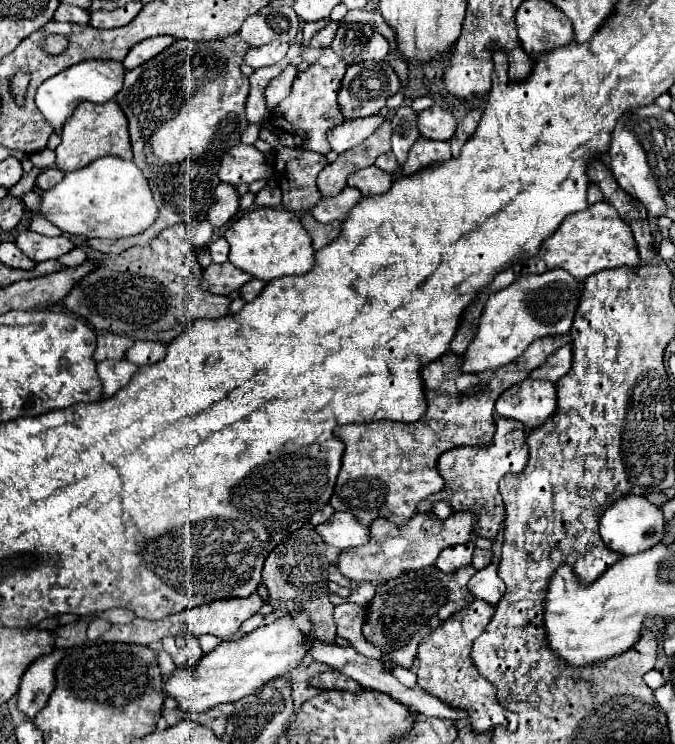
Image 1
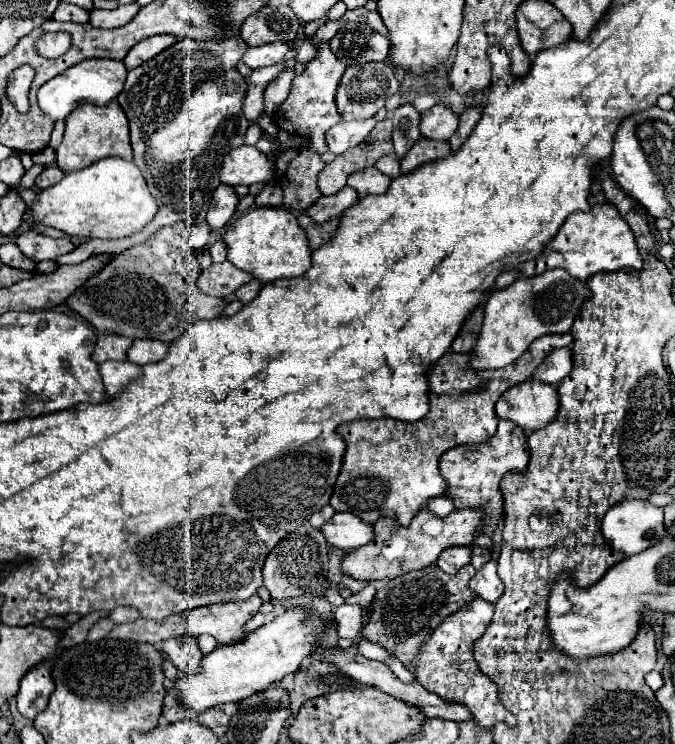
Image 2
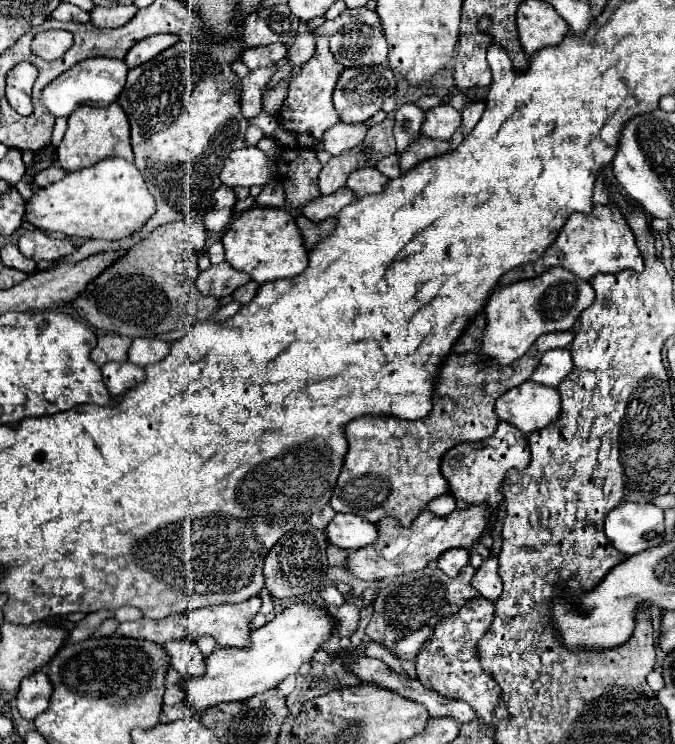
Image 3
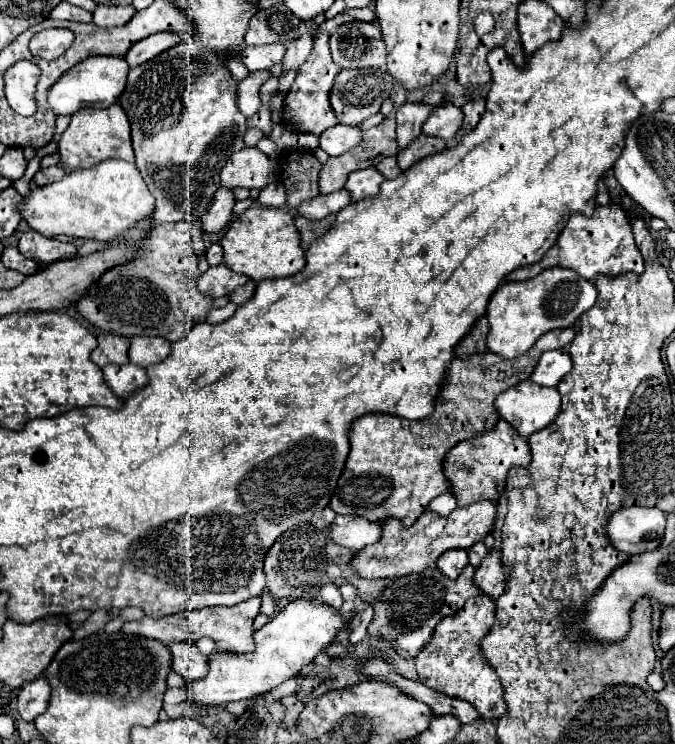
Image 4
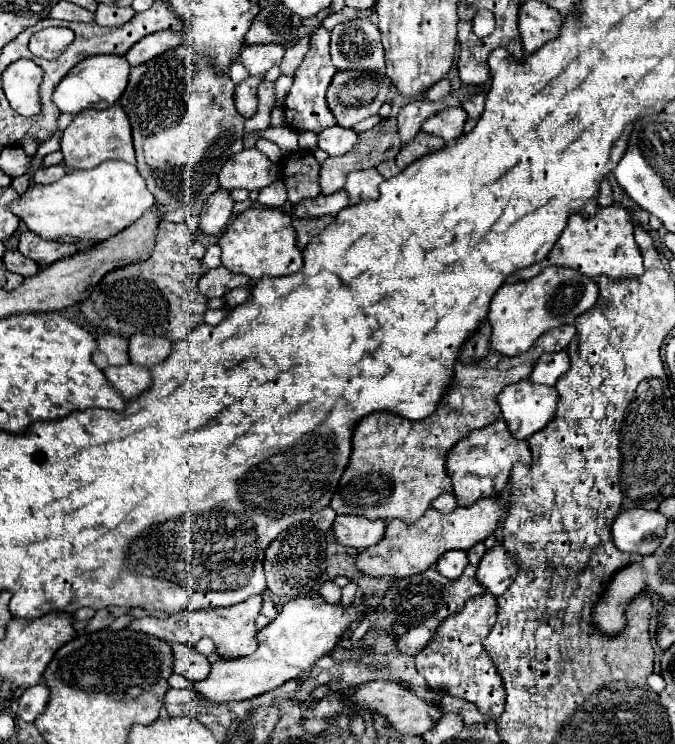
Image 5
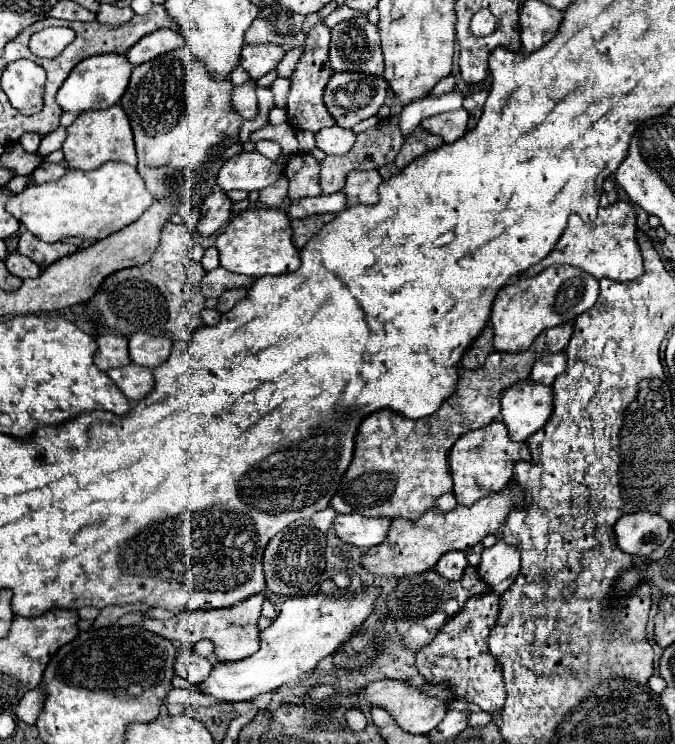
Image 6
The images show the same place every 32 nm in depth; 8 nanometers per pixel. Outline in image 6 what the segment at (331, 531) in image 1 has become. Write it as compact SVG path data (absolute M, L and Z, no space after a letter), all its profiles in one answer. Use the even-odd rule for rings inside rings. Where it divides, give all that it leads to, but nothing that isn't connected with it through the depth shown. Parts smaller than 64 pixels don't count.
M338 514L334 520L336 534L352 546L358 548L372 548L382 544L382 540L388 536L392 518L366 518L358 514Z

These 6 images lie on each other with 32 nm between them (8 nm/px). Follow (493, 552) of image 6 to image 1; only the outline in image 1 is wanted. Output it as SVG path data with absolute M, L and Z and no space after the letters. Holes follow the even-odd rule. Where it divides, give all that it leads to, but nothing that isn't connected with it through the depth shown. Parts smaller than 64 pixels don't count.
M488 564L486 568L478 570L470 582L468 582L468 590L480 598L480 600L486 600L488 604L496 606L498 600L502 598L502 594L506 592L504 588L504 582L498 578L496 574L496 564Z

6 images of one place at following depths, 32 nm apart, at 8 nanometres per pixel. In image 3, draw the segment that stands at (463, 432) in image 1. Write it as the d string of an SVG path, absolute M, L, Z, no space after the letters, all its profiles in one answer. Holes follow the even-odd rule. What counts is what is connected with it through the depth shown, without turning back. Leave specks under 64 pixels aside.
M572 330L540 336L526 356L508 366L490 366L476 352L466 356L452 354L440 370L440 378L450 378L450 390L438 392L434 410L426 418L416 422L394 416L362 416L352 420L346 426L350 448L330 506L342 514L360 514L368 522L394 516L402 526L410 526L432 498L448 492L448 482L440 472L442 456L460 442L476 442L490 436L500 422L494 412L496 398L508 388L530 380L542 352L566 348L572 338Z

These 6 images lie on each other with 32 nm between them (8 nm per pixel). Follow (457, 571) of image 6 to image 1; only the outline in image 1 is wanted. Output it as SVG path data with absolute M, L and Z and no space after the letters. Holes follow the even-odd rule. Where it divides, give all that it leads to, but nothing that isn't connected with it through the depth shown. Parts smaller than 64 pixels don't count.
M472 542L470 544L460 544L460 546L450 546L450 548L440 552L440 556L436 560L436 566L442 572L452 574L458 568L468 566L472 562L472 552L474 552L474 544Z

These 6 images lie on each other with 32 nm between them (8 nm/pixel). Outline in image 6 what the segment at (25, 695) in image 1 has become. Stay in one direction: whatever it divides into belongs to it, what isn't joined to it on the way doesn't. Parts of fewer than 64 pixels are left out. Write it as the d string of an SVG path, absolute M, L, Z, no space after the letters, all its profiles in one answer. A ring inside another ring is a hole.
M36 688L36 690L28 692L28 694L20 700L20 704L18 704L18 708L16 708L18 720L26 722L28 726L34 726L38 714L40 714L42 702L44 702L44 692L42 692L42 688Z

